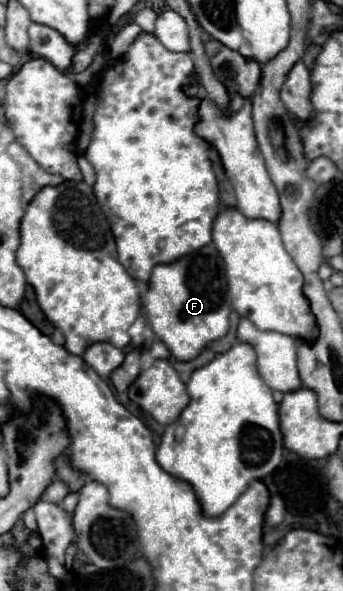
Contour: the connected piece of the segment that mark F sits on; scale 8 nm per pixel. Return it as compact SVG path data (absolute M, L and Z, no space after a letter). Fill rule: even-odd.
M214 244L176 262L154 266L144 296L144 312L154 334L168 346L174 358L192 360L210 342L222 338L228 332L230 310L222 260Z

